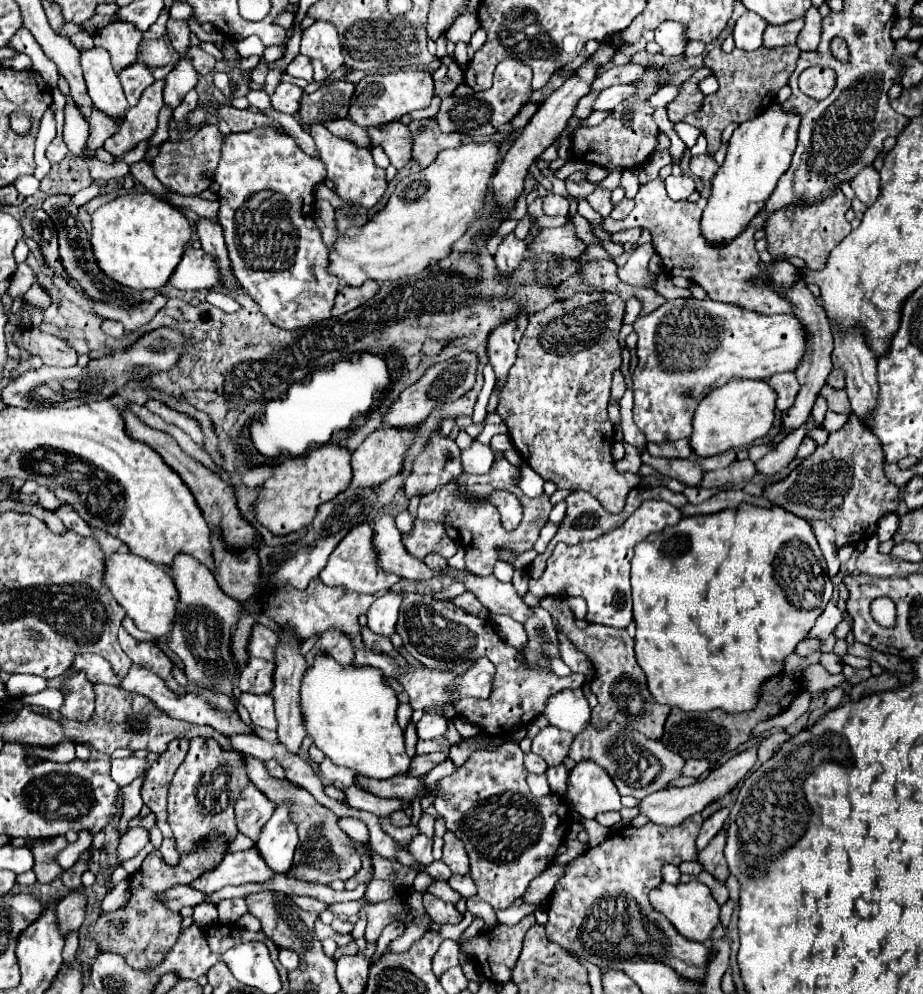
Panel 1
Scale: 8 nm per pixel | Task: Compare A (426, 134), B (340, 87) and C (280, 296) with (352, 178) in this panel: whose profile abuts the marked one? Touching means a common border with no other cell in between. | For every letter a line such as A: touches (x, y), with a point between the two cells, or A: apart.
A: apart
B: touches (315, 123)
C: touches (324, 168)

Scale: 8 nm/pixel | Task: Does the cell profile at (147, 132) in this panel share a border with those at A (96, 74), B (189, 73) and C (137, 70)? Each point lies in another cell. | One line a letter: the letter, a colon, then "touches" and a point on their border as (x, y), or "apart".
A: touches (126, 115)
B: touches (162, 92)
C: touches (142, 93)

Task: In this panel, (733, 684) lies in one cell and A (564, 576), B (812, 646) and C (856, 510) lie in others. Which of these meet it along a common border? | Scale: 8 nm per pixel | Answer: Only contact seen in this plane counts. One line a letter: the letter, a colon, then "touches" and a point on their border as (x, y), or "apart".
A: touches (631, 560)
B: touches (799, 642)
C: touches (790, 511)

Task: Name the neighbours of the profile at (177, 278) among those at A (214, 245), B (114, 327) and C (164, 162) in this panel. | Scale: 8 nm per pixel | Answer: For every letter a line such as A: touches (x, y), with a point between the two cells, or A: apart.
A: touches (215, 261)
B: apart
C: apart

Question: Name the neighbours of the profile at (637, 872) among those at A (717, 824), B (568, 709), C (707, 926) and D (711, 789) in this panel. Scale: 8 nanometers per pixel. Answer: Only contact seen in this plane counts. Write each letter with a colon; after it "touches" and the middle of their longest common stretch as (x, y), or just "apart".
A: touches (697, 836)
B: apart
C: touches (668, 919)
D: touches (674, 825)

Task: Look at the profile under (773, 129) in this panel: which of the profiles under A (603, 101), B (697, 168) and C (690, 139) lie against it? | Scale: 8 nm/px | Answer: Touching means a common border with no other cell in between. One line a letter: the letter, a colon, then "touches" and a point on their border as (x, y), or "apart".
A: apart
B: touches (715, 174)
C: apart

